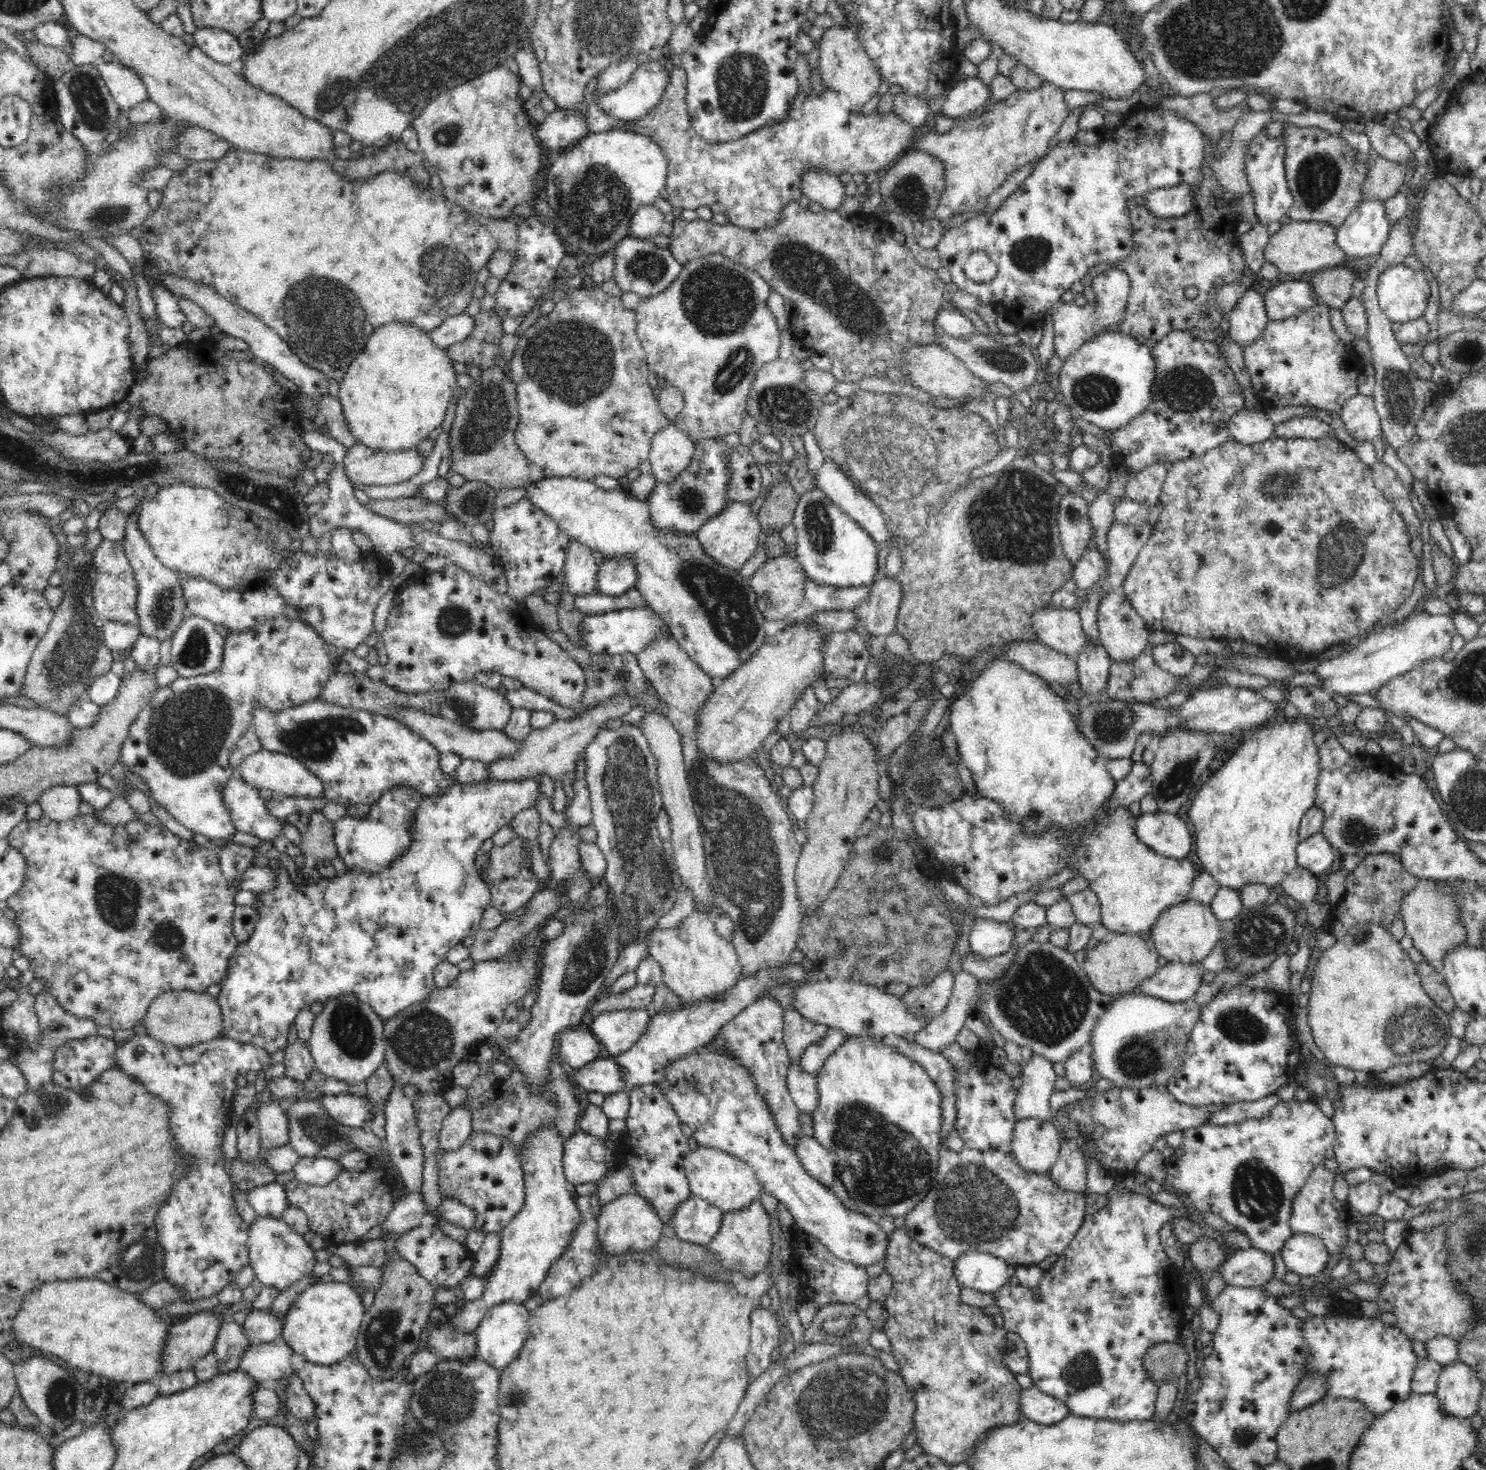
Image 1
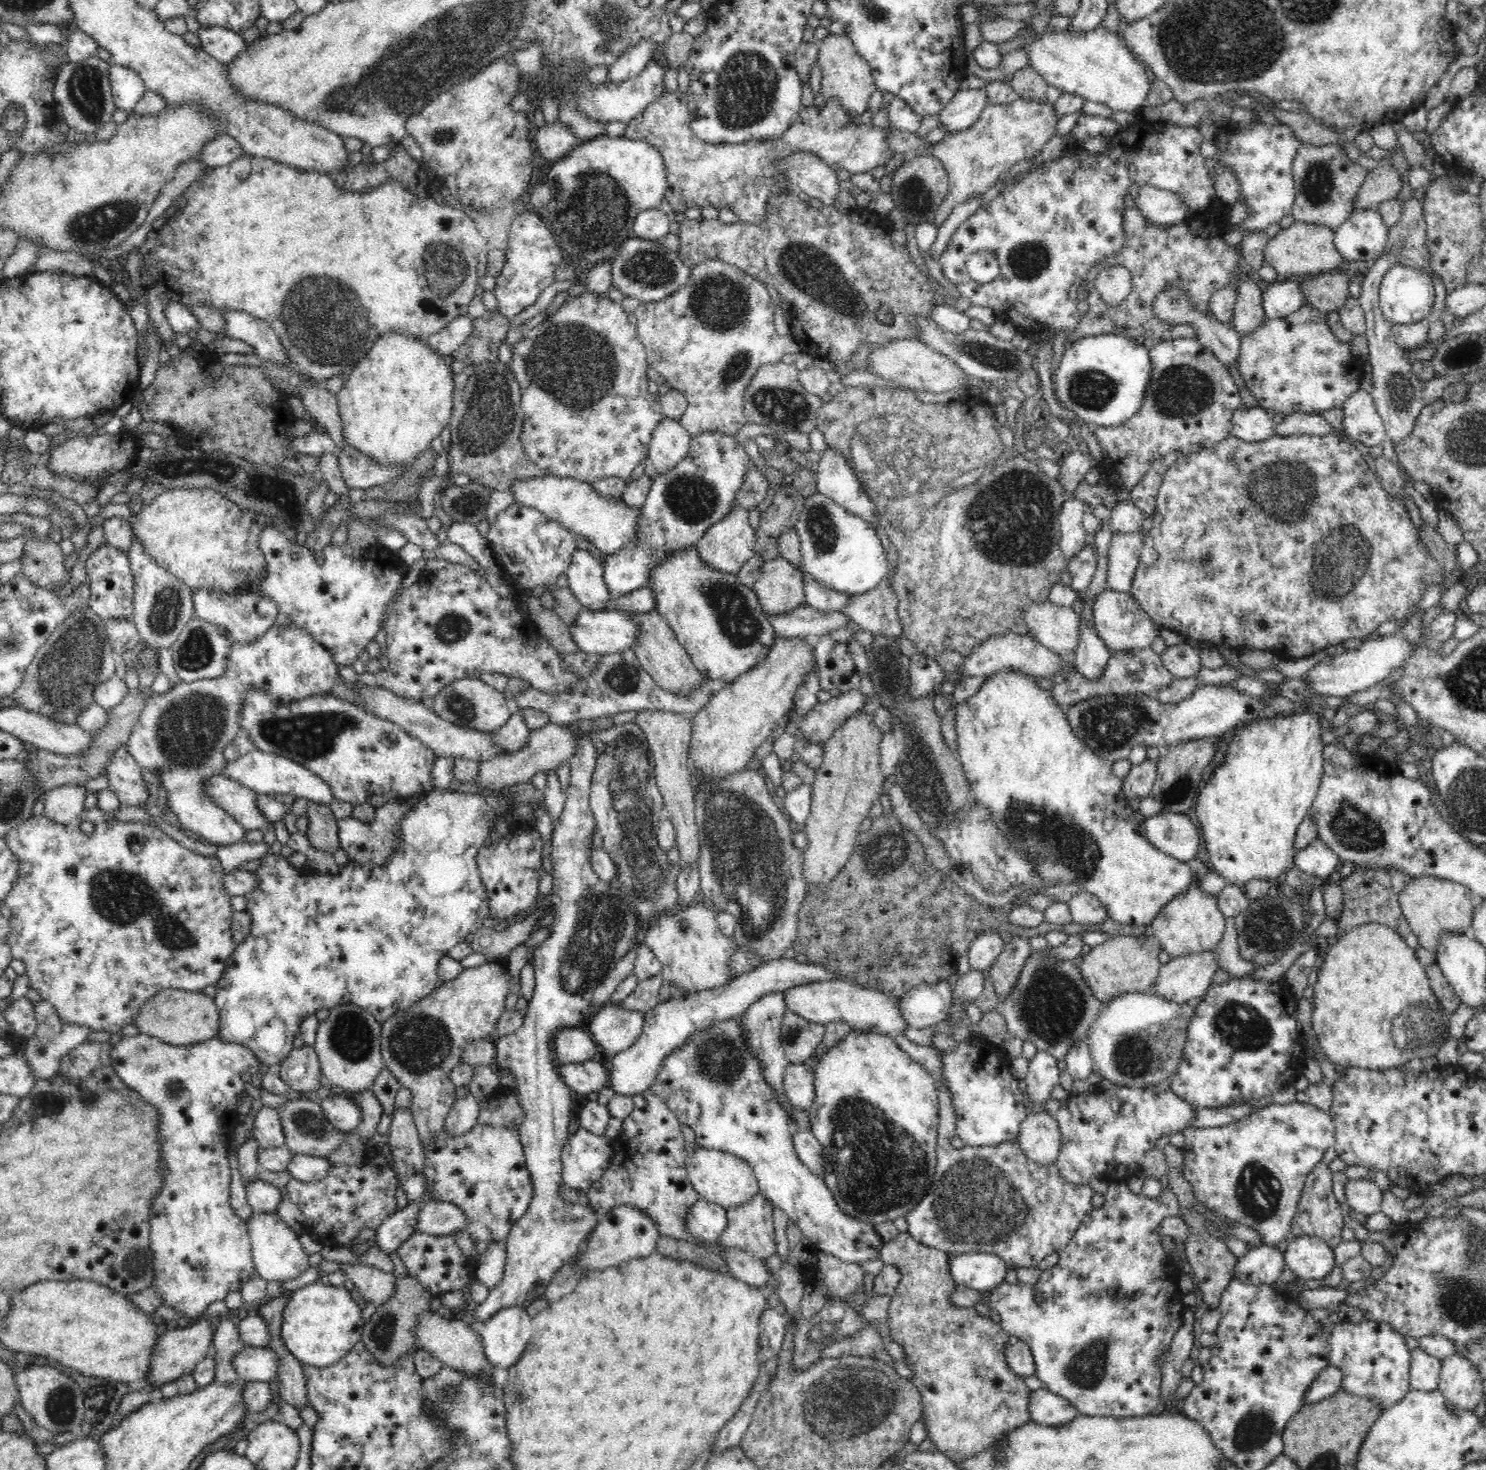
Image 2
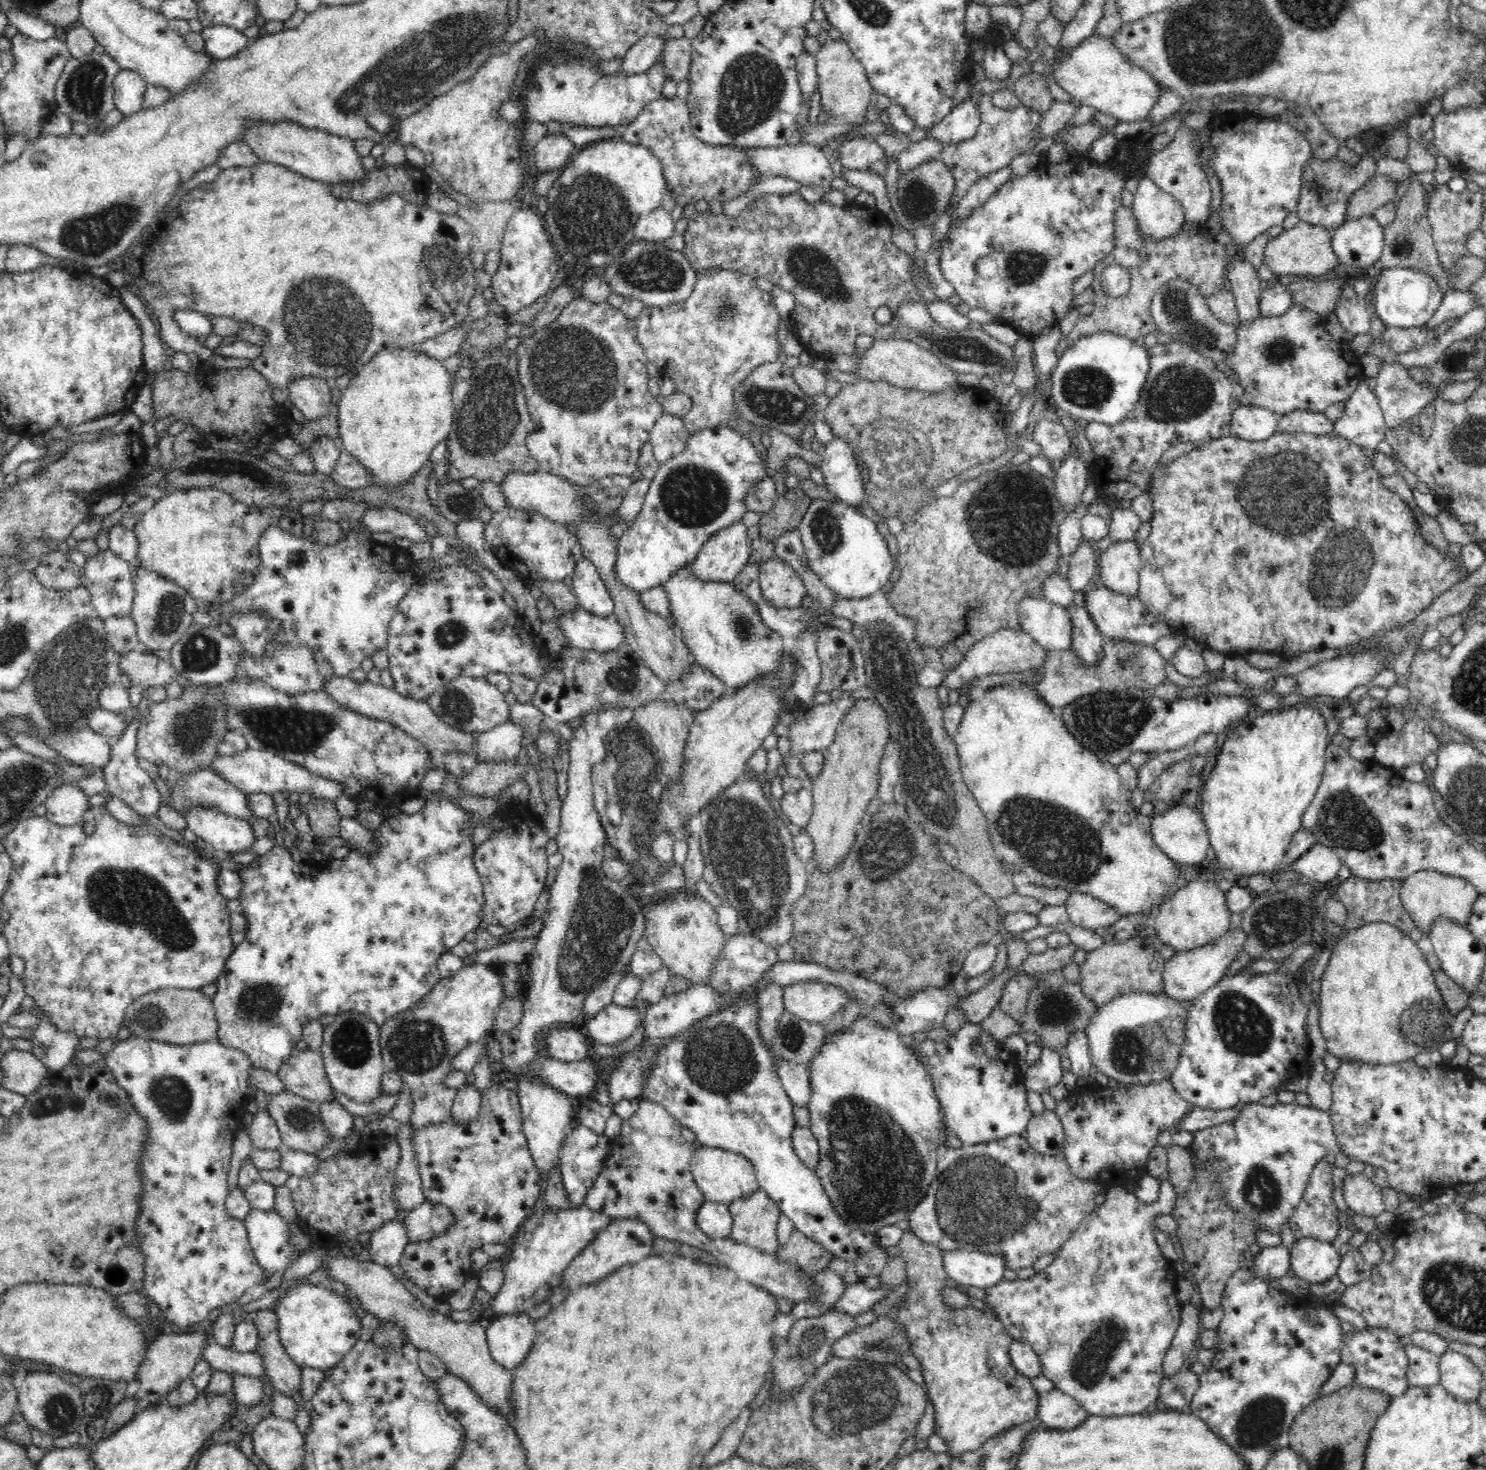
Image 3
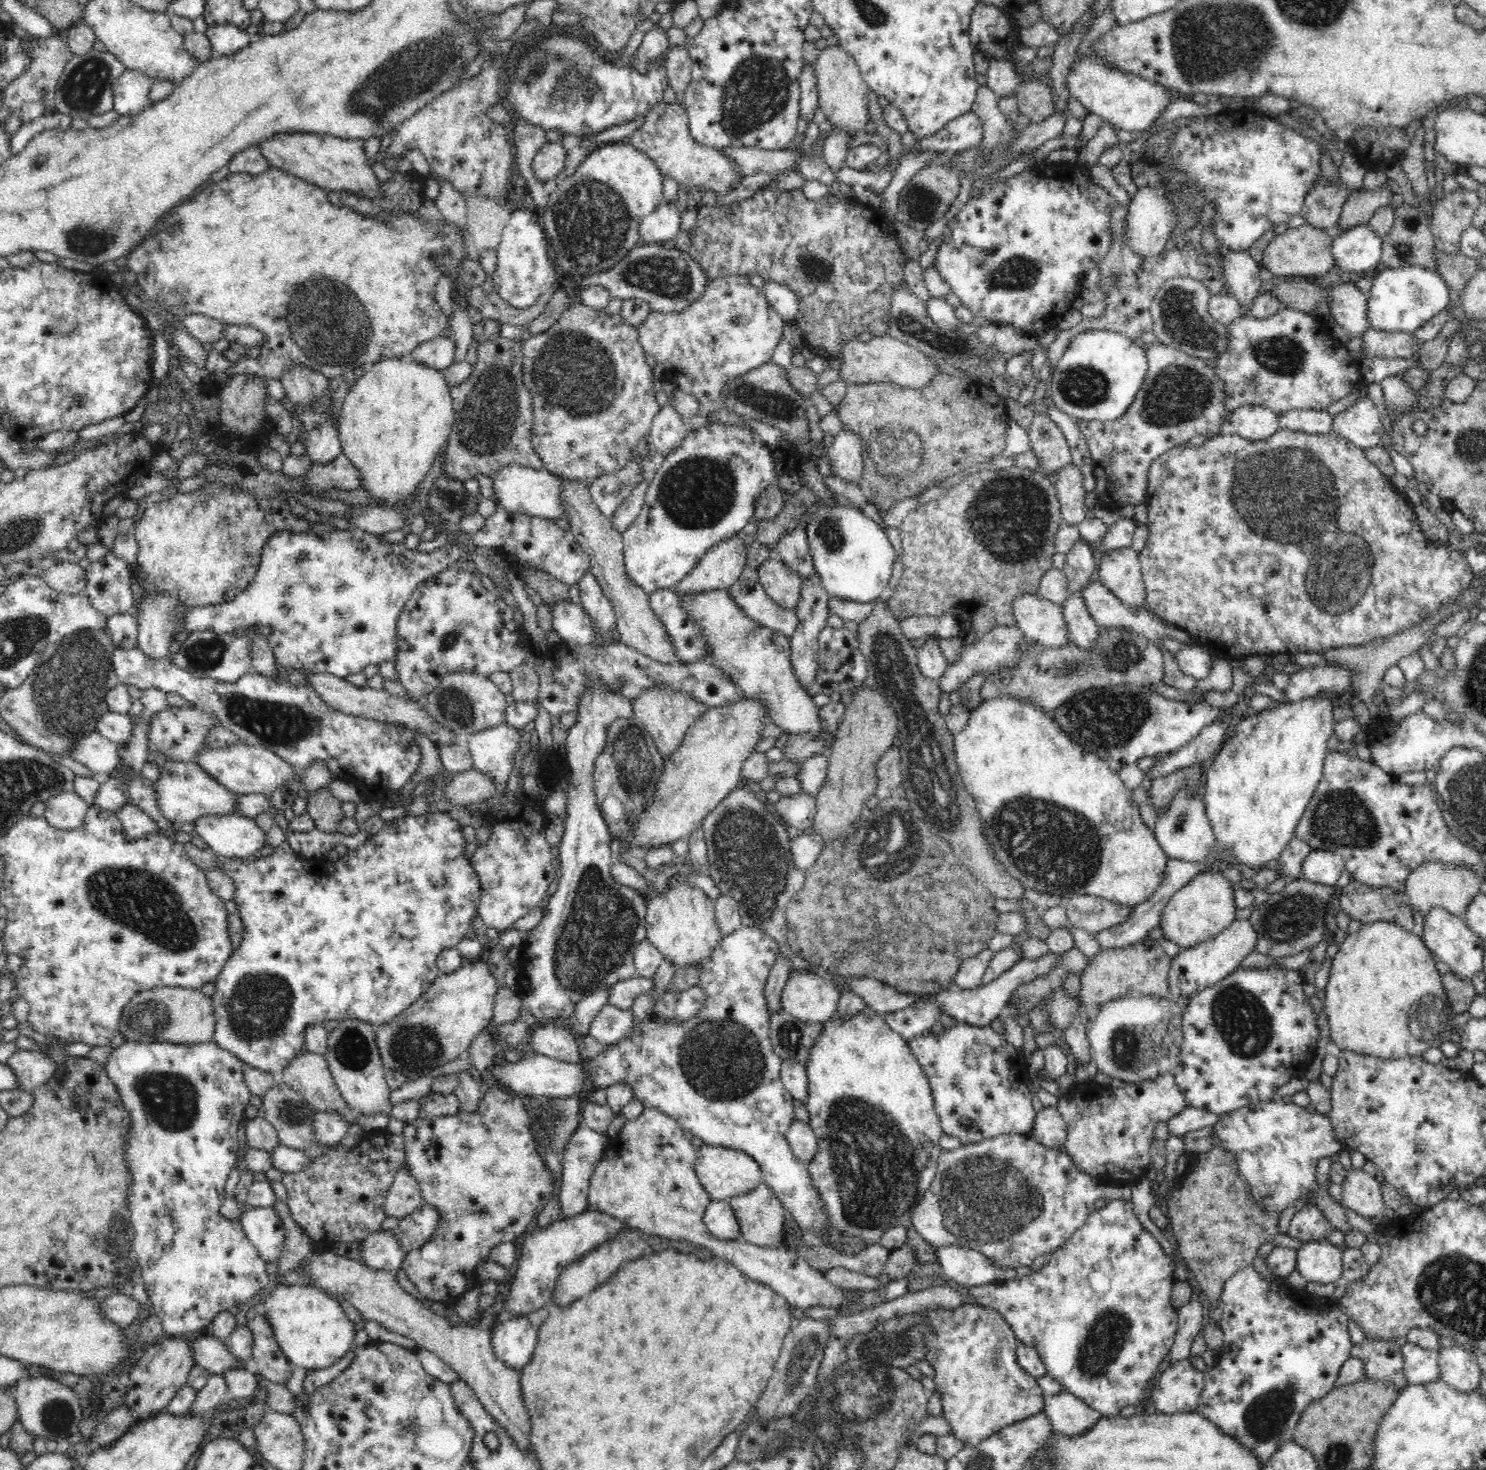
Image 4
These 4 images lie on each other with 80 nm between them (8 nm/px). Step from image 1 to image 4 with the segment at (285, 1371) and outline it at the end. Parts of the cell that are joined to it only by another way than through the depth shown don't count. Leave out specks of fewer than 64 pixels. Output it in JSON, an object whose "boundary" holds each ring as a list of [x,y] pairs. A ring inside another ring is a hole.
{"boundary":[[[201,1336],[192,1342],[194,1364],[202,1366],[212,1375],[222,1375],[232,1368],[243,1367],[244,1362],[232,1356],[226,1345],[216,1337]]]}

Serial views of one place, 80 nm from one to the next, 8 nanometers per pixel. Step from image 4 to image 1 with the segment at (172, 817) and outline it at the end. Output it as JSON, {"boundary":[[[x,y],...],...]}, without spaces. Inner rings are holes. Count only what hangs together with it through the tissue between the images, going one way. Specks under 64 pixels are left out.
{"boundary":[[[234,776],[222,788],[222,801],[236,830],[273,841],[282,834],[284,822],[268,811],[264,798],[254,786]]]}

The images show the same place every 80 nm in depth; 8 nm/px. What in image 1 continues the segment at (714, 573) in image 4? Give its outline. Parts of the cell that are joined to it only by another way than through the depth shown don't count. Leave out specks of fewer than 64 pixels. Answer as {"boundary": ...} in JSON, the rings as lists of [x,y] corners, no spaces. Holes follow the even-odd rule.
{"boundary":[[[728,500],[720,512],[707,518],[697,530],[702,549],[718,564],[739,571],[754,556],[763,537],[757,515],[748,501]]]}

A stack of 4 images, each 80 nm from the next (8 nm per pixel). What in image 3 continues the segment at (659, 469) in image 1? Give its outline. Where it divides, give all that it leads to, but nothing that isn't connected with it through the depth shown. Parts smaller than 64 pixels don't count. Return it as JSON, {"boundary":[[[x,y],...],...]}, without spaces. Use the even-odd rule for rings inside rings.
{"boundary":[[[663,412],[650,431],[649,442],[652,445],[654,461],[662,466],[664,462],[678,456],[686,448],[690,435],[682,417]]]}

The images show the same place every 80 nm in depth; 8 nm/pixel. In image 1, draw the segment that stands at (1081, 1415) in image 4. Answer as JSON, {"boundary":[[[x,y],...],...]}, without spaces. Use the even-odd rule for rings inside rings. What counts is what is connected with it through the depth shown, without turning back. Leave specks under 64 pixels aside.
{"boundary":[[[1038,1387],[1022,1388],[1019,1396],[1020,1410],[1023,1418],[1037,1424],[1058,1424],[1071,1412],[1069,1408],[1053,1396],[1044,1394]]]}

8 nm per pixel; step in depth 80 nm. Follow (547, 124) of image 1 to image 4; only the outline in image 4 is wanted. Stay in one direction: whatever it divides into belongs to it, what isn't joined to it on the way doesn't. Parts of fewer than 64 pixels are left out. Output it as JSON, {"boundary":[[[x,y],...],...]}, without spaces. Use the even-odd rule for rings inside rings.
{"boundary":[[[548,142],[536,153],[533,158],[532,168],[536,176],[543,184],[552,184],[553,179],[564,168],[566,160],[566,149],[564,143]]]}

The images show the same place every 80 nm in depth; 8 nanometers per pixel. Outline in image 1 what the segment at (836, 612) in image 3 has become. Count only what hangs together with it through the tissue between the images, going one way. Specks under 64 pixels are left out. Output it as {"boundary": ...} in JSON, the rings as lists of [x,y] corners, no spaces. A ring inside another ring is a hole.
{"boundary":[[[896,577],[874,581],[870,594],[856,611],[860,624],[876,639],[895,632],[898,612],[902,604],[902,585]]]}

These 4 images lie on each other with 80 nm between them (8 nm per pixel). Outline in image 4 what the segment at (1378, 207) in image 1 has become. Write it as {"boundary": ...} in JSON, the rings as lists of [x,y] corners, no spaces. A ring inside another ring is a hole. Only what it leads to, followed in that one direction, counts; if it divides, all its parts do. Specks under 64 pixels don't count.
{"boundary":[[[1360,224],[1334,237],[1331,252],[1342,271],[1372,274],[1382,267],[1382,242],[1370,224]]]}

